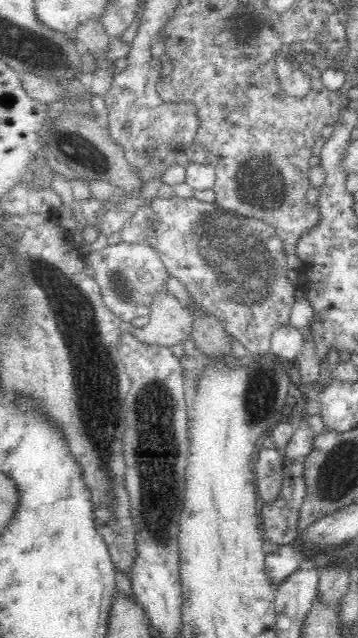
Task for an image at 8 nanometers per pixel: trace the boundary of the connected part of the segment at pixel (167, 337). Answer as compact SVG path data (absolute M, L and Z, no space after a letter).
M168 286L158 291L150 306L150 322L140 329L129 328L133 334L144 343L151 345L173 346L183 344L190 338L192 316L187 306L184 306Z

